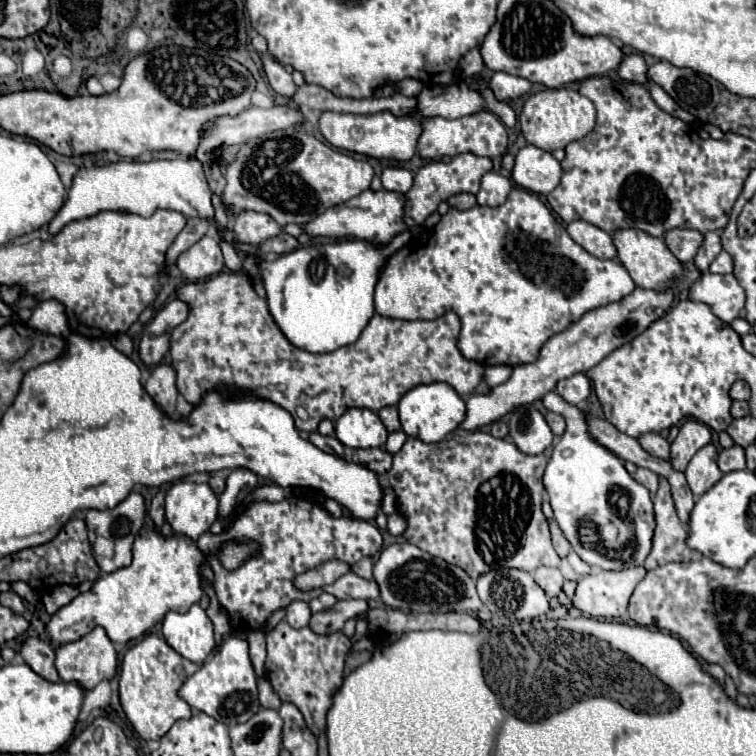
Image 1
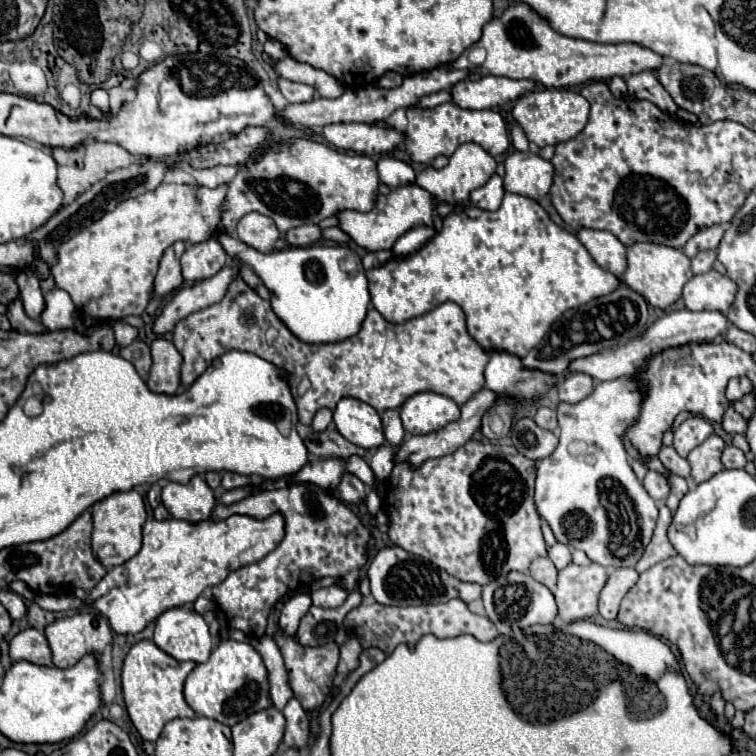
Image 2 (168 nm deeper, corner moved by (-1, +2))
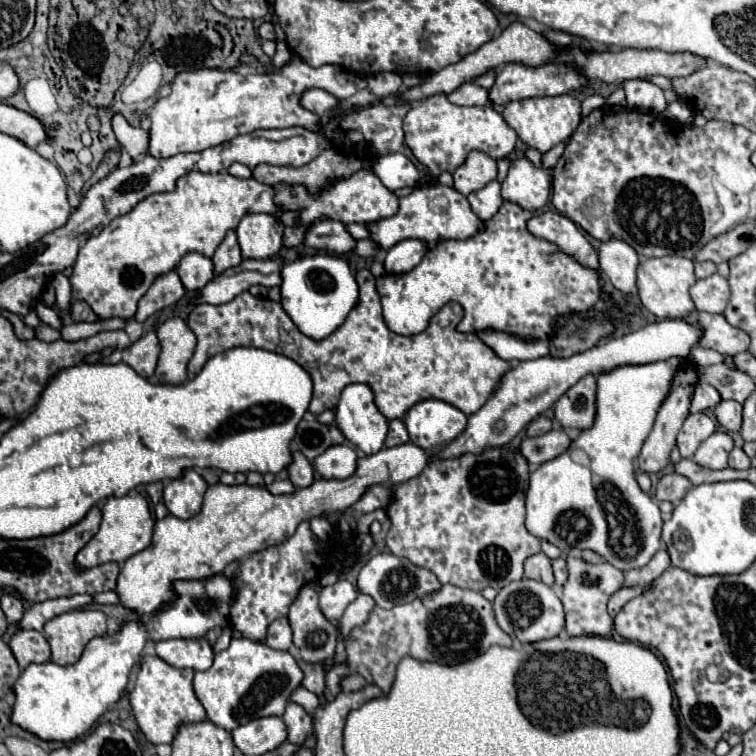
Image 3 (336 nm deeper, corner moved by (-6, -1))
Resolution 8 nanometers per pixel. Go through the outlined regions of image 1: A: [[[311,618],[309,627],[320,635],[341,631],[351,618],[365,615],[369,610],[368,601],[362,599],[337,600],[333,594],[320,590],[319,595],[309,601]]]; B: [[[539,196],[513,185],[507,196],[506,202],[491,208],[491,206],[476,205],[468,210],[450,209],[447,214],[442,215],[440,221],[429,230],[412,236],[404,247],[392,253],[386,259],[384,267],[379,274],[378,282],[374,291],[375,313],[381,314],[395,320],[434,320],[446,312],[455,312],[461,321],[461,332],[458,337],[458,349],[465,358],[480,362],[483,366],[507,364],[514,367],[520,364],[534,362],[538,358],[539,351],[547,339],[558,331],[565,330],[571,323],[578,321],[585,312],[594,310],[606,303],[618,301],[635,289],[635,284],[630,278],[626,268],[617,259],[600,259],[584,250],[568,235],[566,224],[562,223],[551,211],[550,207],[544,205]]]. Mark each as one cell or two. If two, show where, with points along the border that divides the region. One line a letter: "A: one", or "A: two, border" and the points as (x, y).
A: two, border (337, 600), (330, 607), (311, 613)
B: one

